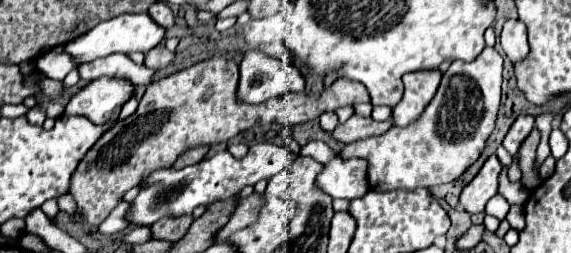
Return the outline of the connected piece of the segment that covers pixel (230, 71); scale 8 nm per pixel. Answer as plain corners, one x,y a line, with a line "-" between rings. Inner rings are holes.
212,56
150,84
140,100
138,110
130,118
118,120
116,126
96,142
96,146
86,154
72,174
70,194
82,212
84,224
98,226
120,202
122,194
140,184
142,176
160,168
170,168
174,160
190,146
228,142
254,124
278,122
284,126
296,126
318,118
322,112
332,112
346,104
354,106
358,102
370,102
368,92
360,82
338,78
318,96
292,92
262,102
260,106
248,106
244,102
236,102
236,78
240,78
240,74
234,60
-
206,88
212,88
210,96
206,96

